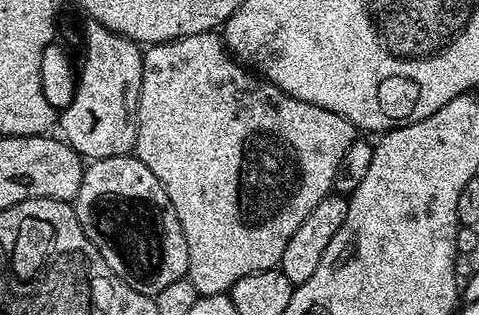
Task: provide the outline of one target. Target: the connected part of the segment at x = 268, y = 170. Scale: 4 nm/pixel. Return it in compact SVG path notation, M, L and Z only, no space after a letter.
M204 31L188 35L182 39L172 39L166 43L155 43L144 48L141 57L141 92L137 106L137 145L135 154L163 185L175 213L179 217L179 225L183 229L183 237L187 237L187 257L189 258L188 279L192 281L198 296L223 295L230 291L239 281L239 277L247 277L251 273L274 270L283 257L283 249L287 249L287 241L295 234L295 229L307 221L307 213L323 201L333 191L335 169L339 165L343 153L358 138L359 132L351 121L339 117L339 113L331 113L314 103L299 101L283 89L279 89L268 79L254 73L250 68L240 64L228 51L220 34Z

